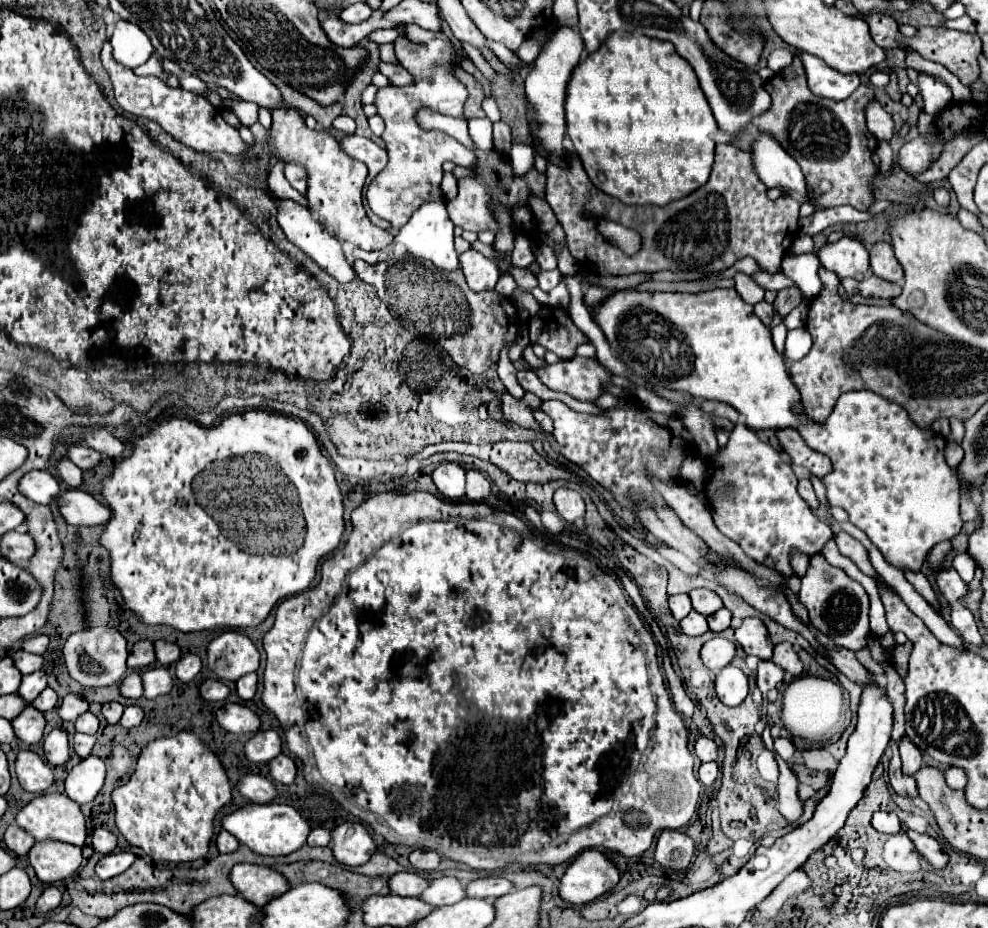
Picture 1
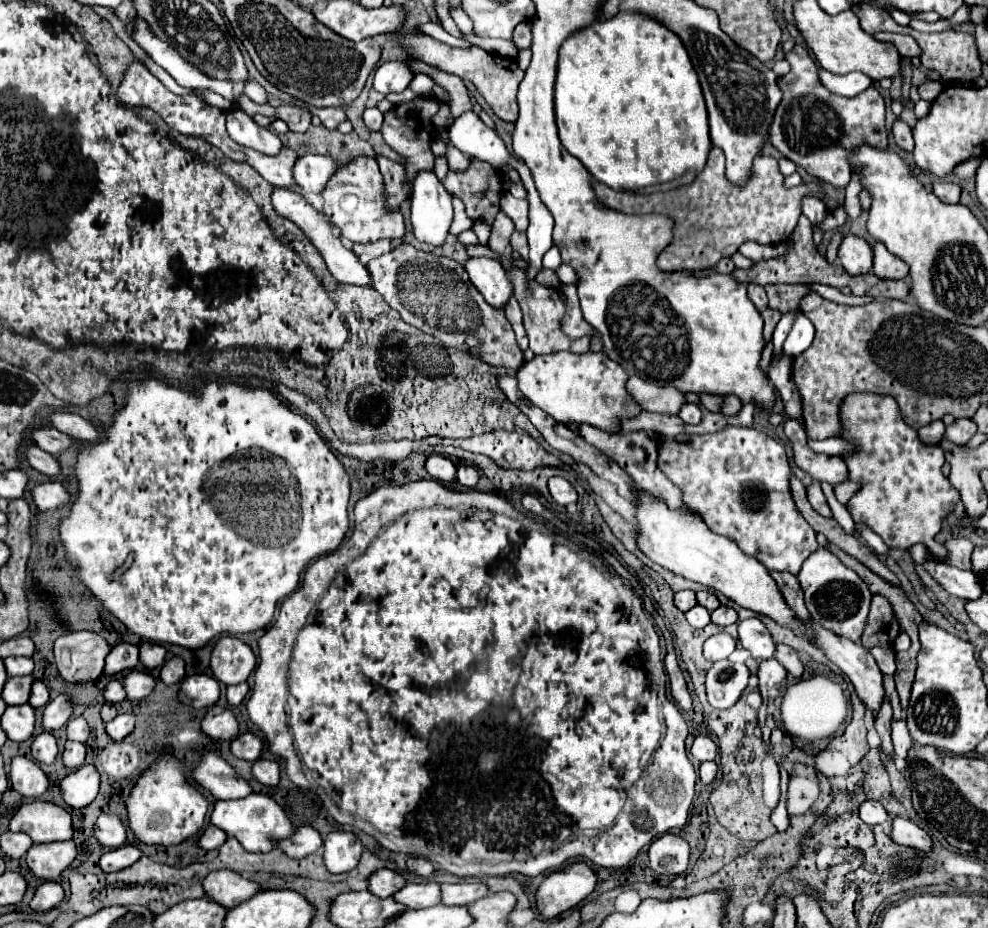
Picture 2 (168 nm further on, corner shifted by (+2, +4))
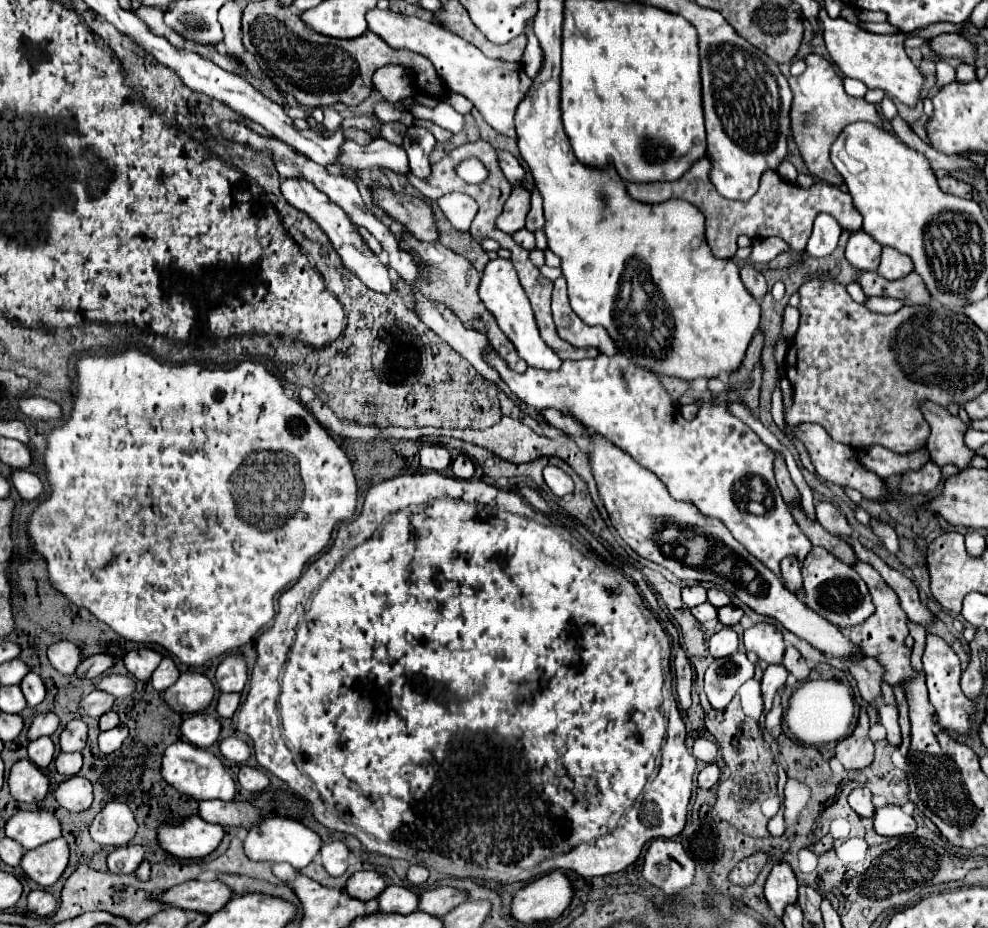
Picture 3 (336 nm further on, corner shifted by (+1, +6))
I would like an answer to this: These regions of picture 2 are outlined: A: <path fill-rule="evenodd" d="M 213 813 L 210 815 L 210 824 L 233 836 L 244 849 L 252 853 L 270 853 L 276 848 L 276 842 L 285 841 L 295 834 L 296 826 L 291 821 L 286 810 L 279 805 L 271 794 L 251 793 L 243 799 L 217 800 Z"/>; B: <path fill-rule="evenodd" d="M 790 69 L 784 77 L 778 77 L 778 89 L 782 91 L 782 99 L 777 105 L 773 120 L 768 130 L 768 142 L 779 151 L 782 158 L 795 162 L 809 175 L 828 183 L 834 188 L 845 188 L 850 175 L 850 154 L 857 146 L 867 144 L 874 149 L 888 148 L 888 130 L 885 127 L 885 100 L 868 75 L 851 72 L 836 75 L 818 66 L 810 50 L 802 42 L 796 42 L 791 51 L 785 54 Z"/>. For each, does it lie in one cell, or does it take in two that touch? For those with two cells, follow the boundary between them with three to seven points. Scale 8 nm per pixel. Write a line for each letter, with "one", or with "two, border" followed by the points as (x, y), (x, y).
A: one
B: two, border (818, 66), (818, 80), (830, 92), (835, 94), (853, 96), (871, 83)

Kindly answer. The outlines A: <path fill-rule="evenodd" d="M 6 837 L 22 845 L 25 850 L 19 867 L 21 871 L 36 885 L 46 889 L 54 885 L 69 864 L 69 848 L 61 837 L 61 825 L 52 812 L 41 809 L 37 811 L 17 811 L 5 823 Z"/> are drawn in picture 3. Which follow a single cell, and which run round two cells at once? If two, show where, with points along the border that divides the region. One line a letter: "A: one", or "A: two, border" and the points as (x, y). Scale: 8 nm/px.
A: two, border (60, 837), (58, 836), (39, 846), (25, 850)

